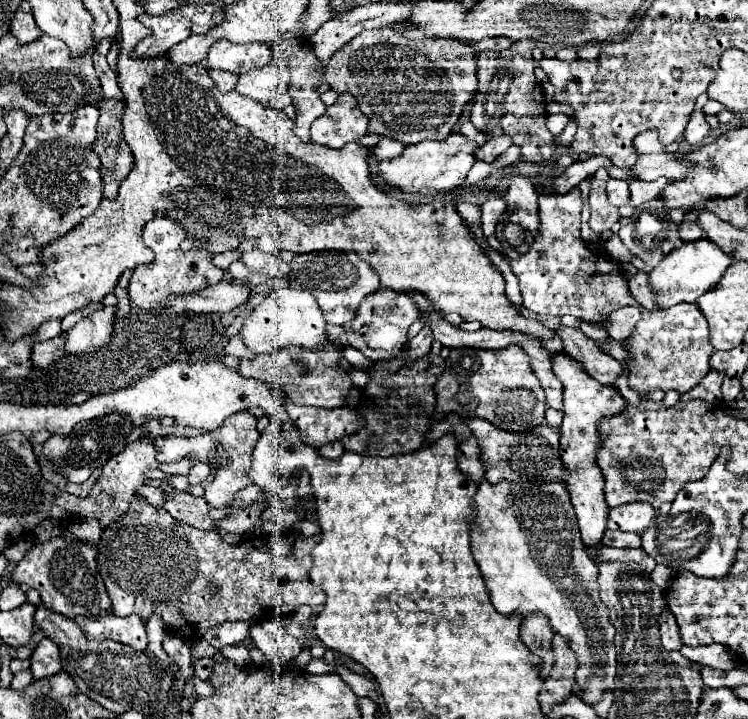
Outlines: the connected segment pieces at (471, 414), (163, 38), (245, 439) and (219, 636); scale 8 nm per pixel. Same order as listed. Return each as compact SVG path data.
M518 345L500 351L468 347L450 351L450 357L446 359L446 369L434 385L434 393L434 413L454 411L464 419L480 417L504 431L524 433L544 421L544 389L528 365L528 355Z
M210 3L210 5L198 5L198 7L196 5L182 5L178 9L172 9L172 11L164 13L164 15L146 15L146 13L142 13L138 19L144 27L152 29L152 33L136 45L136 49L132 51L132 57L158 57L158 55L166 53L166 49L178 45L180 41L188 39L194 33L208 33L212 27L216 27L224 19L224 13L218 5Z
M238 411L230 415L216 431L204 433L198 437L181 437L174 434L160 437L156 441L158 449L158 461L160 463L173 463L180 461L184 457L193 457L196 461L202 461L210 465L212 475L210 483L204 491L204 499L208 501L210 507L228 507L228 503L234 499L234 495L252 483L250 479L250 469L252 469L252 453L256 447L260 433L256 431L256 417L248 411Z
M232 621L232 623L224 623L220 627L208 629L208 633L204 633L204 639L216 649L220 649L224 645L238 645L248 637L248 633L250 633L248 629L250 629L248 621Z

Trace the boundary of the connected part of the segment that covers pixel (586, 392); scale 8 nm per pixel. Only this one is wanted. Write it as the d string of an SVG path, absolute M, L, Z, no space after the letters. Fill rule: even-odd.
M564 353L552 355L552 361L556 361L556 377L564 385L564 421L560 425L560 459L566 469L564 483L578 517L584 545L596 545L600 543L600 535L604 535L606 515L608 515L608 505L604 501L604 491L602 491L604 475L596 465L596 449L600 447L598 423L602 417L612 417L624 411L626 401L614 387L592 381L592 377L588 377L584 369L576 365L576 361L568 361Z

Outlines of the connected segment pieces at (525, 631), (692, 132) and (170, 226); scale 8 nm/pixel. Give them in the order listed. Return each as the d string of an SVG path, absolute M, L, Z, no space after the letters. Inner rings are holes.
M532 613L522 621L522 635L530 649L538 651L538 647L544 647L552 639L552 629L548 625L548 617L542 613ZM534 635L534 637L532 637Z
M694 111L690 121L688 121L688 127L686 127L686 143L688 145L698 145L702 143L702 139L708 135L710 131L710 125L706 123L704 119L704 113L702 111Z
M156 217L144 225L144 243L154 251L154 261L150 265L138 265L130 277L130 301L134 307L152 311L166 307L166 299L172 295L190 295L208 285L222 281L224 271L212 263L212 255L200 247L182 251L180 243L186 239L186 231L170 217Z

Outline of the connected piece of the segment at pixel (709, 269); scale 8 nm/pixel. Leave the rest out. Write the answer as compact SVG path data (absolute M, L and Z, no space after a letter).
M692 241L692 243L684 243L682 247L670 251L650 273L648 273L648 283L654 291L654 305L658 309L668 309L676 303L696 303L696 299L714 289L724 271L728 269L732 257L728 257L728 253L722 253L722 249L718 245L714 245L712 241Z

